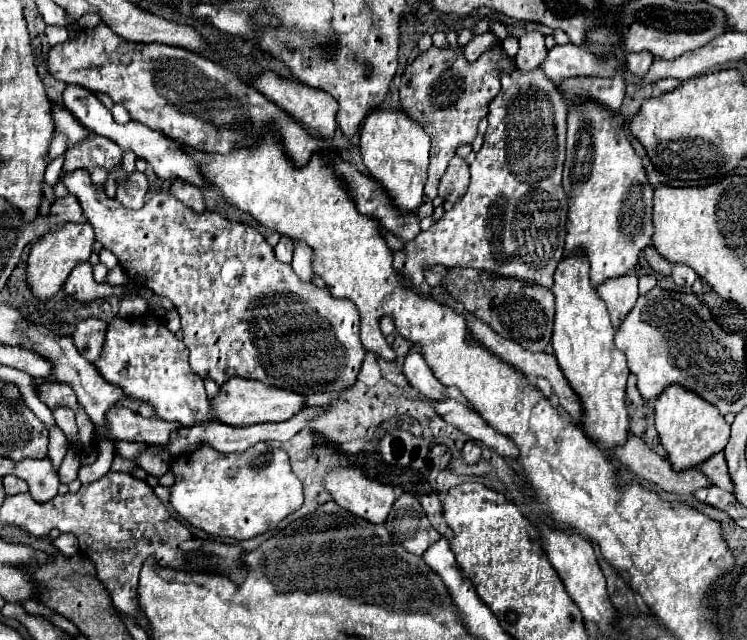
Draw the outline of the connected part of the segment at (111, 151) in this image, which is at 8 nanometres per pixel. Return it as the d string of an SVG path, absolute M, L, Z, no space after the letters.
M90 134L76 146L70 146L64 154L62 172L72 172L76 168L86 168L96 186L104 186L106 172L118 166L122 160L122 148L108 138Z

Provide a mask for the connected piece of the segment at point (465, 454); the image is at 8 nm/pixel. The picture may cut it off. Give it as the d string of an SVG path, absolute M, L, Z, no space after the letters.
M466 442L464 450L462 450L462 458L464 458L464 464L468 464L468 466L478 464L478 460L480 460L480 448L474 442Z

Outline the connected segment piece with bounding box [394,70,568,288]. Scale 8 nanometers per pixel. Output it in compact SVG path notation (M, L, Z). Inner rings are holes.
M542 70L530 74L512 72L502 74L502 90L490 102L488 130L484 144L470 164L470 188L450 212L444 212L426 232L414 240L404 242L402 250L394 252L394 268L406 274L406 282L420 286L426 280L426 270L442 264L448 268L474 268L488 270L498 276L514 276L530 284L550 288L556 264L564 256L568 198L562 190L562 164L566 144L566 100L562 92L548 82Z

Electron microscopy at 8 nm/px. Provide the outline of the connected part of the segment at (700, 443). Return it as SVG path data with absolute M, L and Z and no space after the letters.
M668 386L662 390L658 398L654 398L654 412L656 412L656 430L660 434L660 442L668 452L668 460L672 462L674 470L694 468L708 460L712 454L722 452L728 444L730 426L726 424L724 416L718 412L716 406L706 402L702 396L686 390L684 386Z

